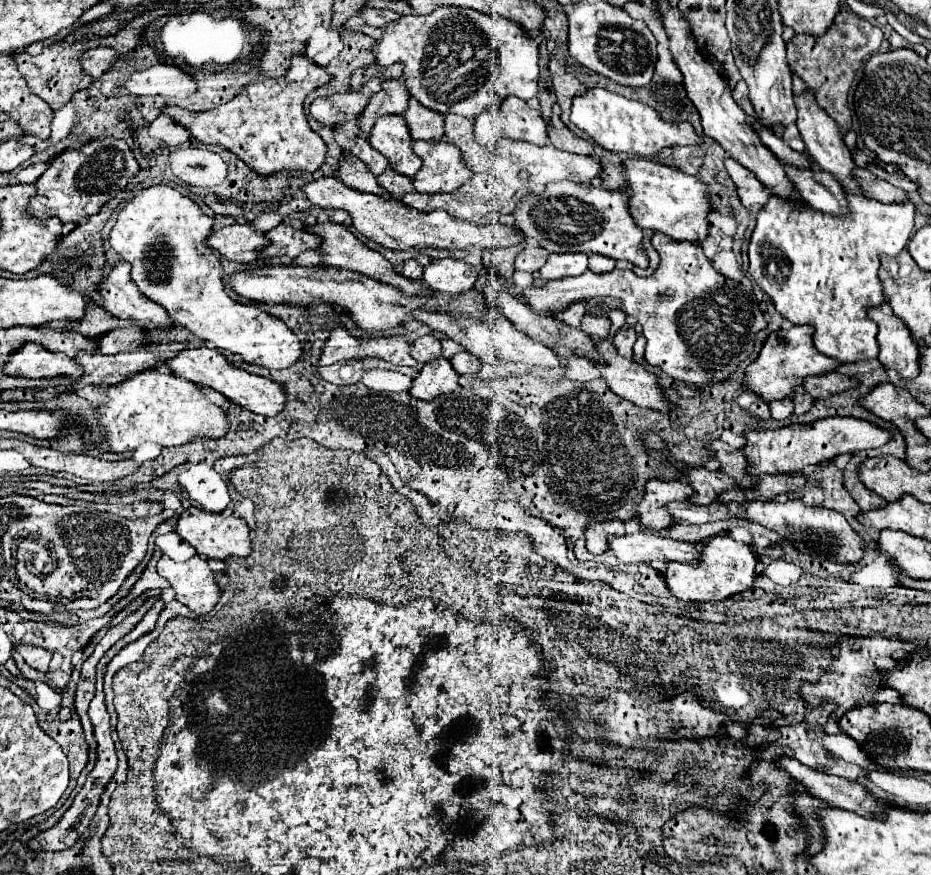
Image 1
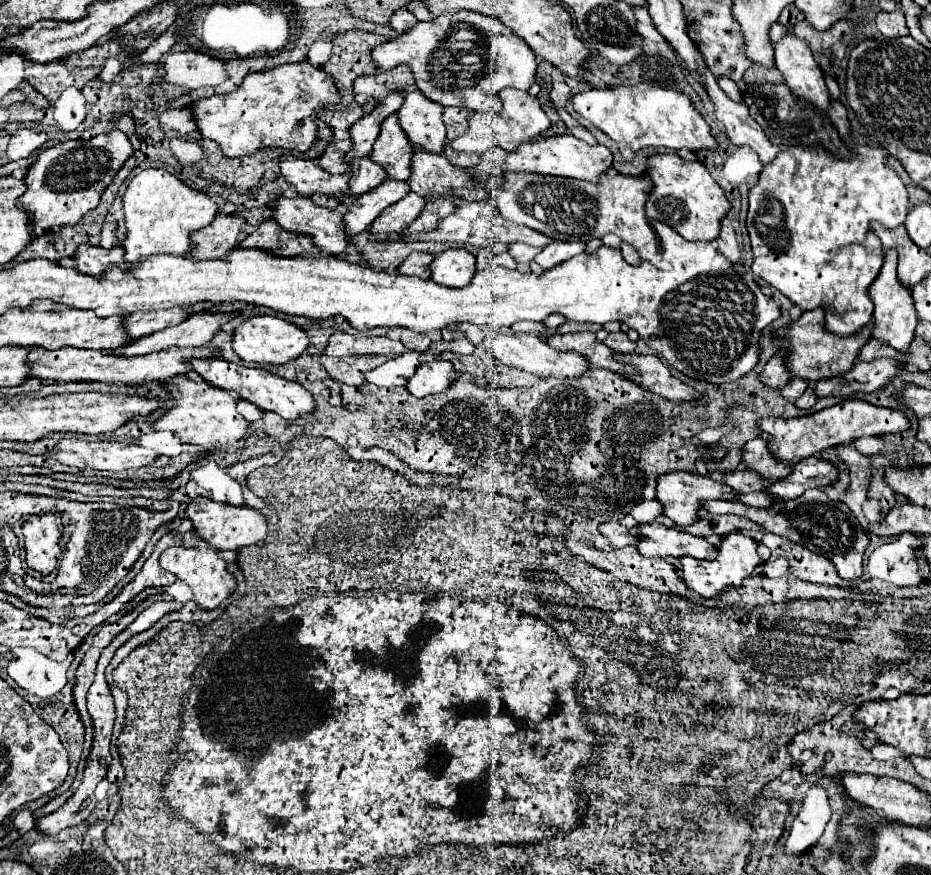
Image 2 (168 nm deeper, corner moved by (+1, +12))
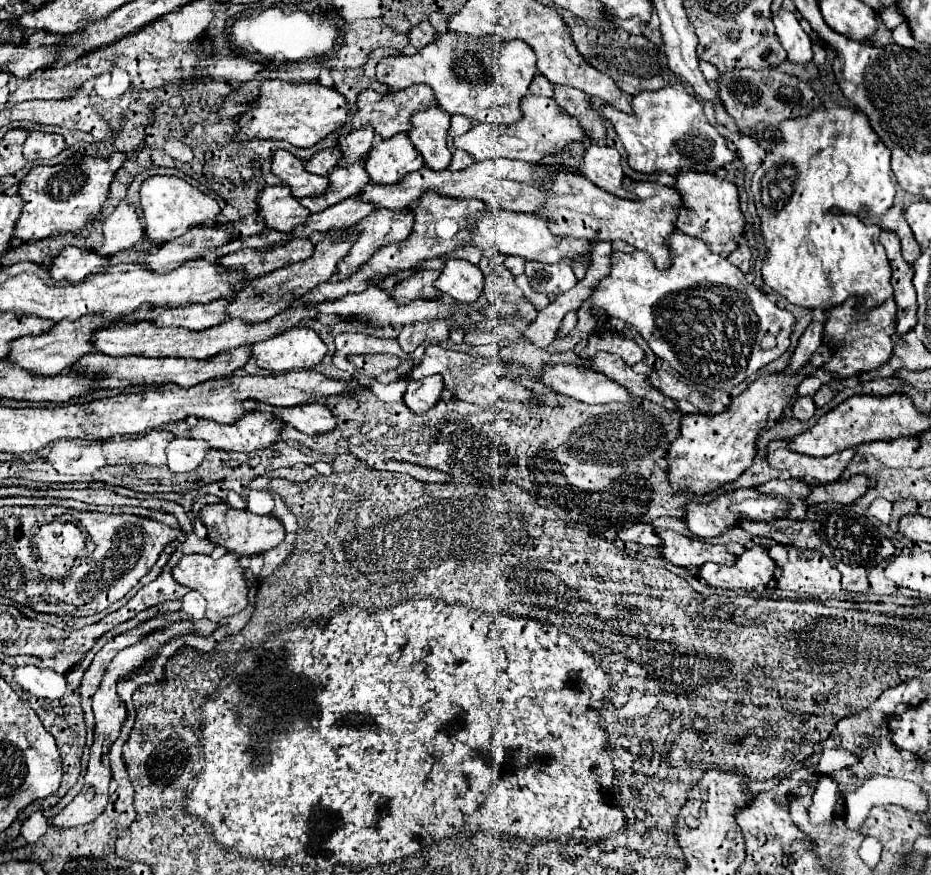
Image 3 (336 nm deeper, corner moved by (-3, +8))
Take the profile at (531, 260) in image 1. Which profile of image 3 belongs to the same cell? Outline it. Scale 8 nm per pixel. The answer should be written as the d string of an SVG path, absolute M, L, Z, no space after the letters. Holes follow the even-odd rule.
M507 256L507 260L505 260L505 266L509 268L509 272L511 272L513 276L519 276L519 274L523 274L525 258L517 258L517 256Z

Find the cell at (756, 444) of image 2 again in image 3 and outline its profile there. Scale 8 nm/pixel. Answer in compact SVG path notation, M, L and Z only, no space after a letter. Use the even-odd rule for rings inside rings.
M775 440L769 444L767 462L771 468L791 474L791 478L807 480L807 482L835 482L843 476L845 468L855 456L853 450L837 452L829 458L809 458L805 454L789 450L789 440Z

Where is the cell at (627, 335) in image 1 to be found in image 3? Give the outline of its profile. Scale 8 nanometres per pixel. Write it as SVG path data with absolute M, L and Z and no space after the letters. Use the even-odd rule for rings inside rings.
M598 330L587 336L587 346L579 352L579 358L581 360L591 360L597 352L617 354L629 366L641 362L643 356L645 356L645 352L635 344L635 340L629 340L629 338L624 338L620 334L609 331L601 333Z

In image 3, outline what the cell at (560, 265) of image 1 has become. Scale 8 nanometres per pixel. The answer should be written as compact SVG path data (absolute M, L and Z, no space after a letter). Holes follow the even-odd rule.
M563 260L559 264L525 262L525 276L529 278L531 288L535 288L541 294L559 296L577 284L569 260Z

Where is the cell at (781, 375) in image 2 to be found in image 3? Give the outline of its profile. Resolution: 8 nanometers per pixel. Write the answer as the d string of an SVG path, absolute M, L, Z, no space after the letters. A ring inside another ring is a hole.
M811 322L807 326L807 330L803 332L803 336L799 338L799 344L797 344L795 352L793 352L789 368L791 370L803 368L809 362L809 358L813 354L817 354L819 346L821 346L821 340L823 340L823 322Z

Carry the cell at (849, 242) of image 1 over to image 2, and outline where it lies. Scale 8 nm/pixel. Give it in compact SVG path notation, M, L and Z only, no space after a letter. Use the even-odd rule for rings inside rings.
M857 138L857 148L849 160L837 160L821 148L793 146L763 168L759 182L749 192L747 230L753 248L751 270L785 294L795 306L803 310L823 308L825 328L833 336L857 334L871 322L873 302L867 290L883 266L881 242L871 230L871 222L897 228L909 212L907 188L901 178L885 166L883 156L881 146L867 144L863 138Z

